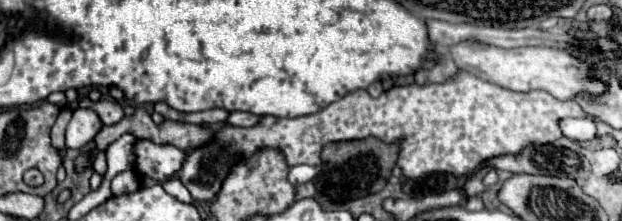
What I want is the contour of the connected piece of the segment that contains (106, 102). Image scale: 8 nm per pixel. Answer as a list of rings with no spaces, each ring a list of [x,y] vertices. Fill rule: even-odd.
[[[83,98],[79,100],[78,107],[94,109],[104,125],[114,125],[114,123],[118,123],[124,117],[122,106],[114,99],[101,98],[93,102],[89,98]]]

